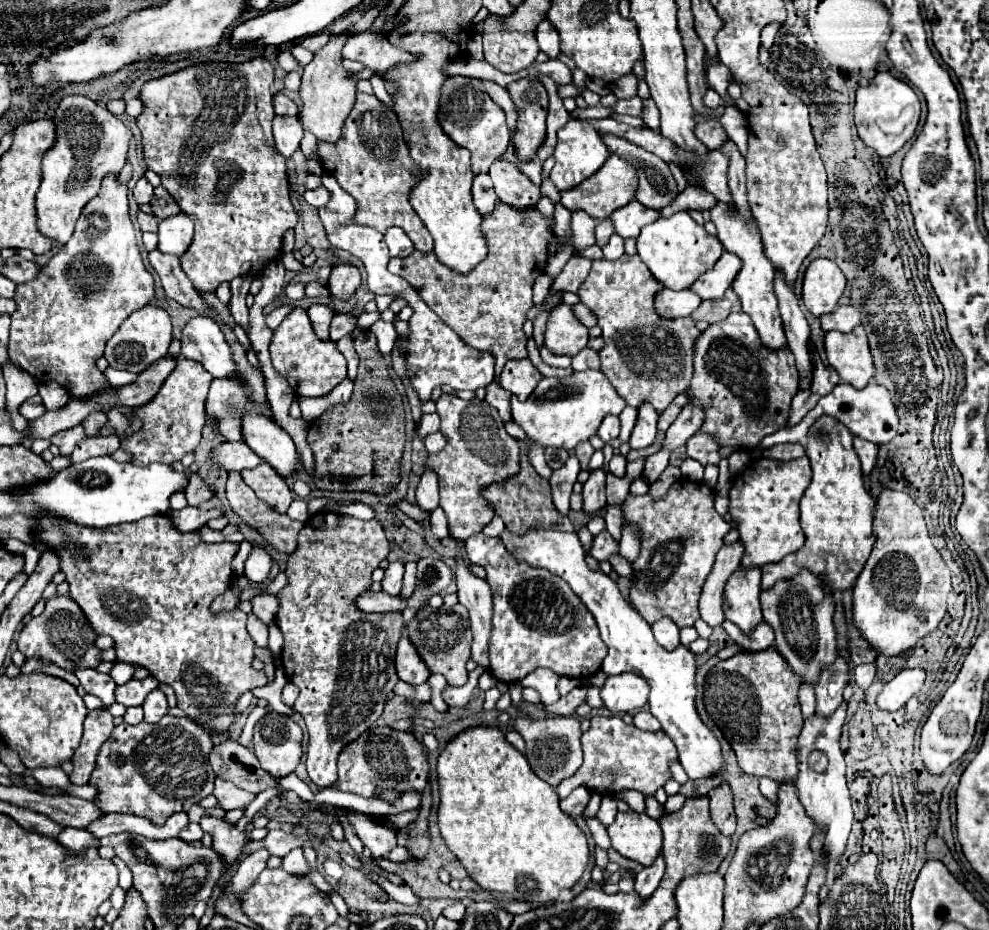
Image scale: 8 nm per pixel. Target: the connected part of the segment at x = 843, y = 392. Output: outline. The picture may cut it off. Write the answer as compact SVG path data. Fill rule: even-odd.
M837 383L837 385L833 387L833 391L831 391L829 395L825 395L825 397L821 397L819 403L815 405L815 409L809 411L797 425L785 427L785 429L781 429L781 431L765 437L765 439L761 441L761 445L757 445L755 451L765 451L765 449L769 449L769 447L773 447L773 445L777 445L777 443L789 443L789 441L799 441L799 443L801 443L801 439L807 435L809 425L813 425L813 421L815 421L817 417L821 417L821 415L831 415L831 417L835 417L835 419L841 421L851 433L855 433L855 435L859 435L861 439L867 439L867 441L871 441L871 443L877 443L877 445L891 441L891 439L895 437L895 433L897 433L897 423L899 423L897 413L895 413L895 405L893 405L893 401L891 401L891 395L889 395L889 391L887 391L883 385L869 383L869 385L863 387L863 389L855 389L853 385Z

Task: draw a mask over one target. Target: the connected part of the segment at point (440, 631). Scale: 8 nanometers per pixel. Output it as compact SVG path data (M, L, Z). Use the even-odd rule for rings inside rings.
M455 605L451 609L433 609L433 607L423 607L417 611L417 617L407 625L409 627L409 639L417 647L419 655L431 669L431 673L441 673L449 685L463 685L467 683L467 669L465 663L471 657L471 641L473 633L469 627L469 617L467 609L463 605Z

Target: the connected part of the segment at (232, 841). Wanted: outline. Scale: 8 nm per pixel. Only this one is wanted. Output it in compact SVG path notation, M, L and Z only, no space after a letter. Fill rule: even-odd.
M203 817L199 825L204 832L213 833L213 849L225 857L227 869L233 867L233 863L241 855L243 843L247 841L247 833L237 831L227 821L215 817Z

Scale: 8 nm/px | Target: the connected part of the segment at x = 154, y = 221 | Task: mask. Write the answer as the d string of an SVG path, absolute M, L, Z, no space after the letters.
M143 211L137 213L137 223L141 227L141 231L151 231L151 233L157 233L157 225L159 225L159 219L153 217L153 215L147 215Z

